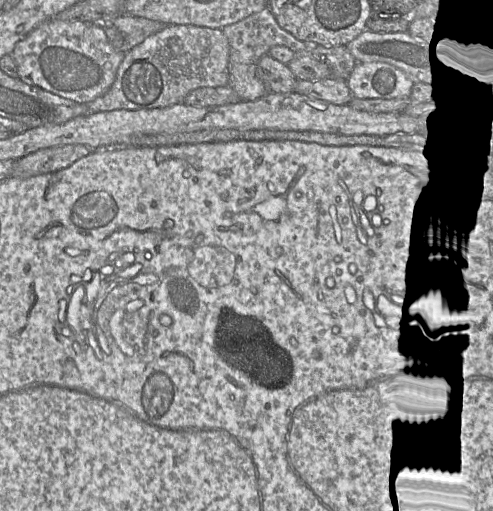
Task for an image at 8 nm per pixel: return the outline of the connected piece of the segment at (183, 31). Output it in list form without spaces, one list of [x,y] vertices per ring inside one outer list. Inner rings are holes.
[[[166,25],[162,30],[127,51],[110,89],[95,100],[83,104],[87,106],[88,113],[98,113],[119,109],[161,108],[182,103],[187,94],[197,88],[228,86],[229,53],[228,41],[220,28]]]

